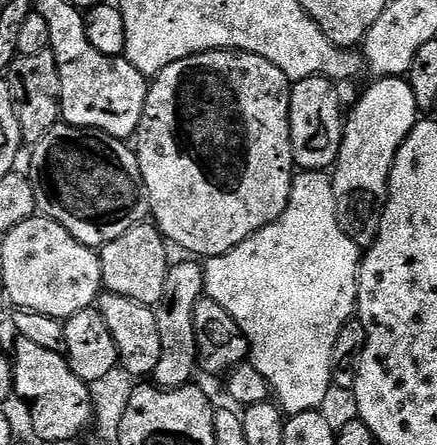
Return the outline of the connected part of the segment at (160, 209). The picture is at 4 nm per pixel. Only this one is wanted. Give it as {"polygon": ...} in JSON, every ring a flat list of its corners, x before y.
{"polygon":[[216,49,210,53,196,53,187,59,179,59,179,63,171,63,171,67,163,67,163,71,152,78,149,86,149,98,143,111,143,119,139,123,135,134,135,152,139,159,139,167,143,171,145,186,149,192,149,207,152,220,166,242,178,245,186,249,186,254,197,259,218,257,243,243,255,231,259,231,264,225,270,225,283,211,289,202,289,196,293,190,293,178,295,176,295,162,293,159,293,144,291,143,291,123,289,112,291,111,291,82,275,63,267,63,254,53,239,53,227,49]]}

